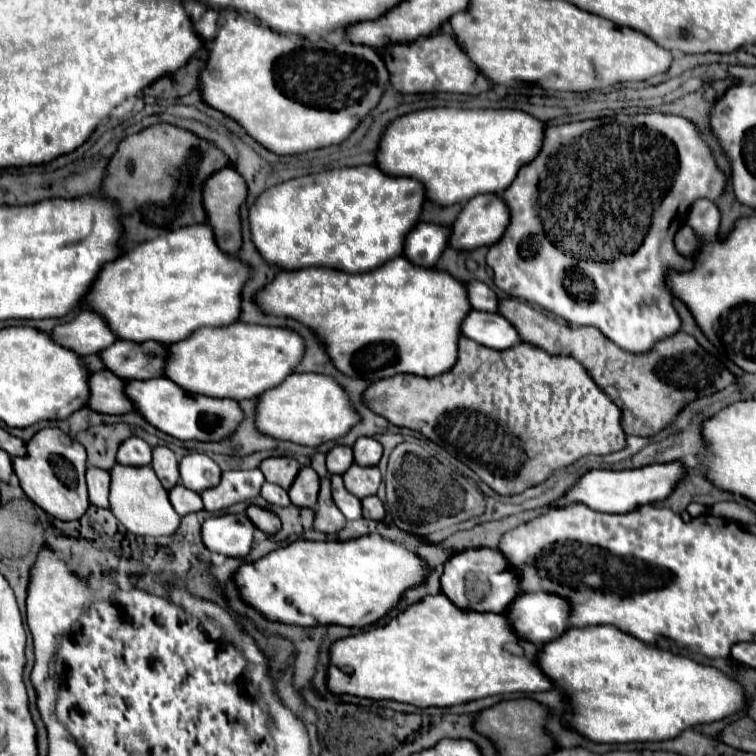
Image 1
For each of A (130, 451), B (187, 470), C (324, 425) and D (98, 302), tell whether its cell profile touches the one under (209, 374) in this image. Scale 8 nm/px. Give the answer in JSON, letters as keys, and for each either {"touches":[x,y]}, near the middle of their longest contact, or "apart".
{"A":"apart","B":"apart","C":{"touches":[277,385]},"D":{"touches":[205,328]}}

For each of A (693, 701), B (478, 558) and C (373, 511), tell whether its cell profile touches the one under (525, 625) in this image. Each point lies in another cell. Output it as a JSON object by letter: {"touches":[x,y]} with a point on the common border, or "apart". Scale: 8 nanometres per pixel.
{"A":{"touches":[556,638]},"B":{"touches":[512,602]},"C":"apart"}

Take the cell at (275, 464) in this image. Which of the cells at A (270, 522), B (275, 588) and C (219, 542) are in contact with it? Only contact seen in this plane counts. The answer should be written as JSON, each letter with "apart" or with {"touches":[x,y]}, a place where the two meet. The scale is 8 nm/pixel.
{"A":"apart","B":"apart","C":"apart"}

